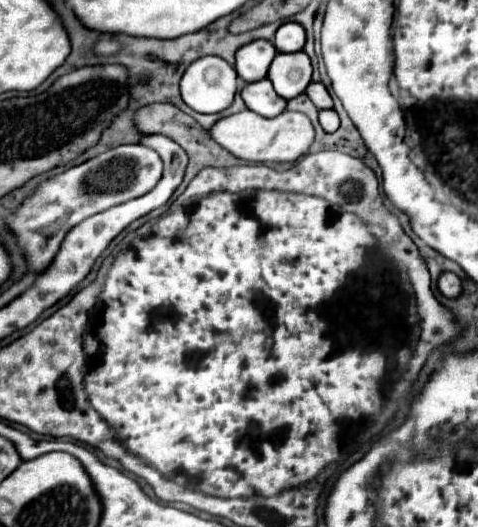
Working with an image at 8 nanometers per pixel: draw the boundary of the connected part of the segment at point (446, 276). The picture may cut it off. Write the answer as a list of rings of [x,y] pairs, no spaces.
[[[441,273],[437,279],[437,287],[445,297],[457,297],[461,293],[461,285],[459,285],[459,277],[455,273]]]

